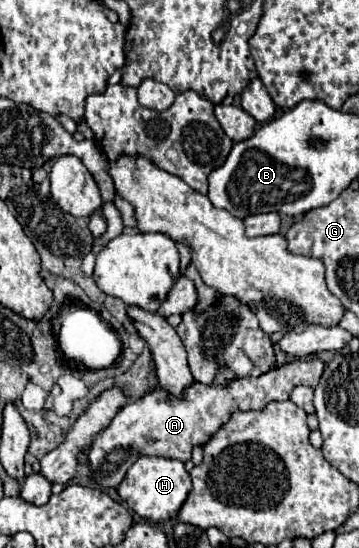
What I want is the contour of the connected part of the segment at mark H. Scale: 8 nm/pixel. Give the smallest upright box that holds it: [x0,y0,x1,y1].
[118,457,192,525]

